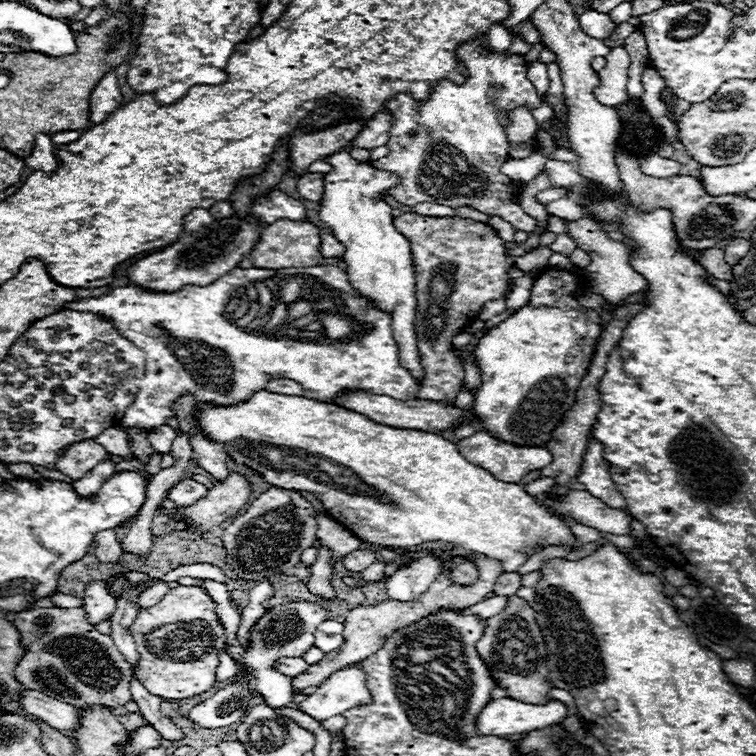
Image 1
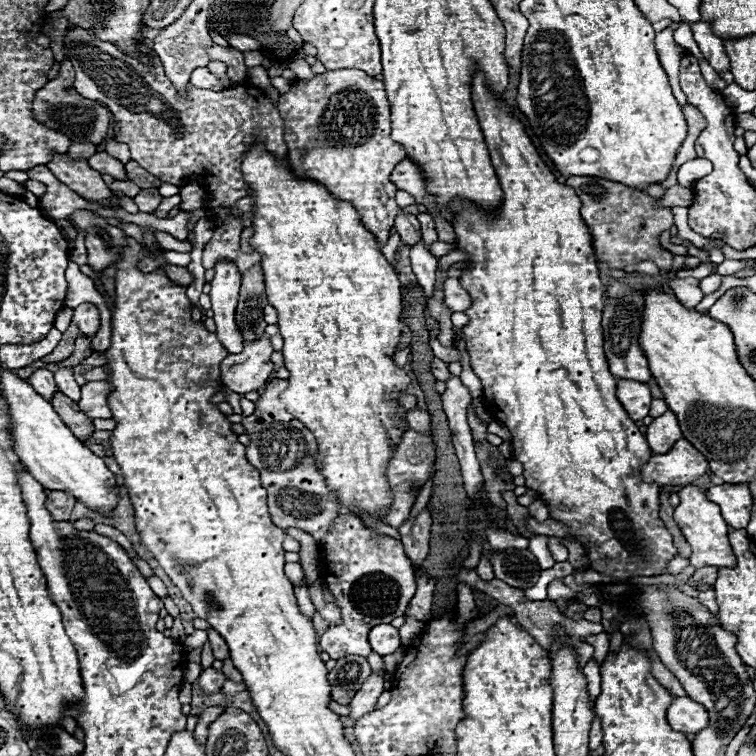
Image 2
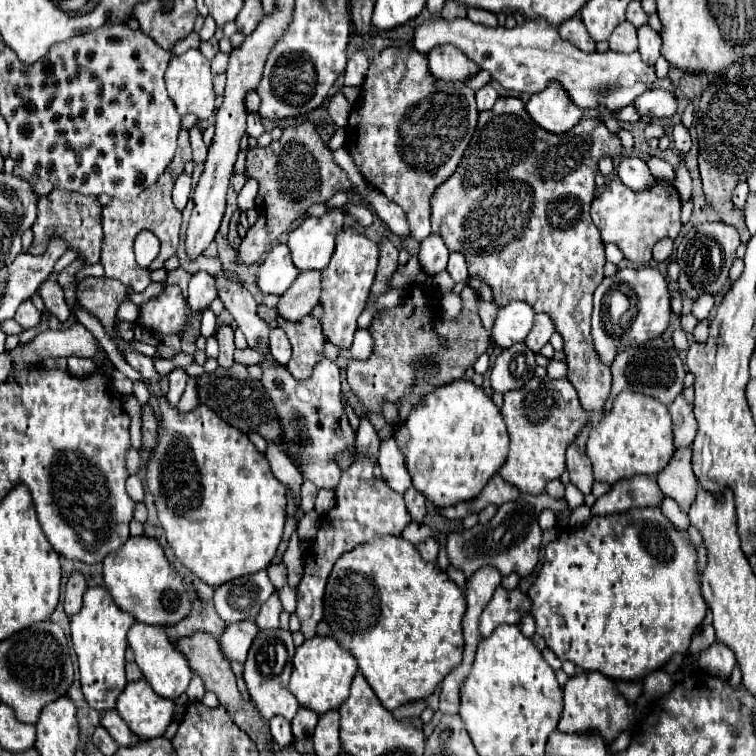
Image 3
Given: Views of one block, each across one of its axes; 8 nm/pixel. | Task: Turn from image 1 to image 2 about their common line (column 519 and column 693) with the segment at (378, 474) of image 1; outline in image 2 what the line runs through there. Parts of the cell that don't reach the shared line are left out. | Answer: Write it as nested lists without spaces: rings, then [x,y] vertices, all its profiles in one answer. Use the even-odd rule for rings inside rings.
[[[684,486],[680,492],[680,504],[674,508],[674,520],[680,526],[686,542],[692,546],[692,556],[690,556],[690,566],[704,568],[704,566],[716,566],[716,568],[730,568],[736,564],[736,556],[730,548],[728,542],[728,524],[724,522],[718,504],[710,502],[706,498],[706,492],[698,486]]]

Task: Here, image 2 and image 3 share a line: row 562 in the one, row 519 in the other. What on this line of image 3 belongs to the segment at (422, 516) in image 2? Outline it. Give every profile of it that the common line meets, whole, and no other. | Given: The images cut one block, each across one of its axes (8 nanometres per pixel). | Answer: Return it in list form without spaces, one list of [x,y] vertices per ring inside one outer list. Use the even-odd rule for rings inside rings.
[[[410,486],[404,492],[404,502],[406,502],[406,510],[412,516],[412,520],[422,522],[422,518],[426,514],[426,498],[422,496],[422,492],[418,492],[414,486]]]

